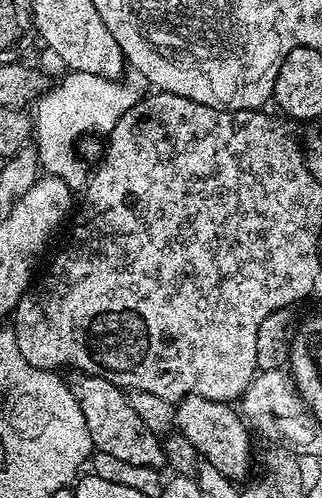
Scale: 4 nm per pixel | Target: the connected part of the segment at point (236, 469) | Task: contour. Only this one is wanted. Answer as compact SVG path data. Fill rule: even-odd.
M186 396L176 409L176 427L191 446L195 446L202 461L210 463L234 482L249 472L249 451L253 444L249 441L250 429L240 411L232 403L223 400L208 400L198 396Z

